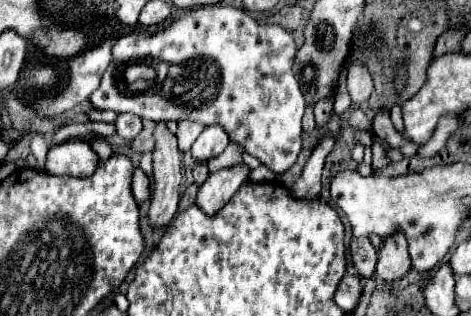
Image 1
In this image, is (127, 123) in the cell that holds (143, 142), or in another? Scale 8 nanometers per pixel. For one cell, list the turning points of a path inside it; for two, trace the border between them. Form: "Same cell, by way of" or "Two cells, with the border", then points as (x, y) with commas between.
Two cells, with the border (129, 143), (133, 139), (135, 139), (135, 137), (137, 137), (137, 135), (139, 135), (139, 133), (141, 132), (141, 118)

